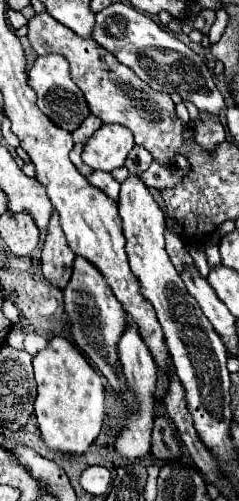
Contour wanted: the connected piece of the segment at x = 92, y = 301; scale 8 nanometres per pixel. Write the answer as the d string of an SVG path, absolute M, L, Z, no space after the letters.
M79 256L75 260L71 282L67 284L63 294L65 294L65 312L67 312L67 318L71 322L71 338L73 338L75 346L79 350L83 350L83 354L107 378L113 392L119 394L121 388L117 382L117 370L121 366L119 366L117 342L129 324L125 310L113 298L111 288L107 286L107 282L103 282L103 276L99 276L99 270L95 270L95 266L89 266L89 262L85 258L79 258Z

